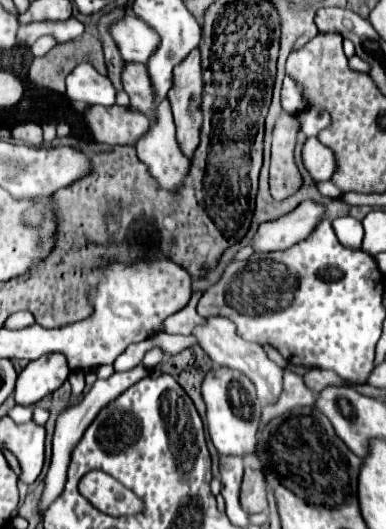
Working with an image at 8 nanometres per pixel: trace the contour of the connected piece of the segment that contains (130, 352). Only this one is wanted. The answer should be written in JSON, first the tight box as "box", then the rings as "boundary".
{"box":[115,342,153,370],"boundary":[[[139,342],[139,344],[133,344],[129,346],[117,360],[115,360],[115,370],[129,370],[129,368],[135,368],[137,364],[141,364],[143,360],[143,354],[153,346],[153,342]]]}

